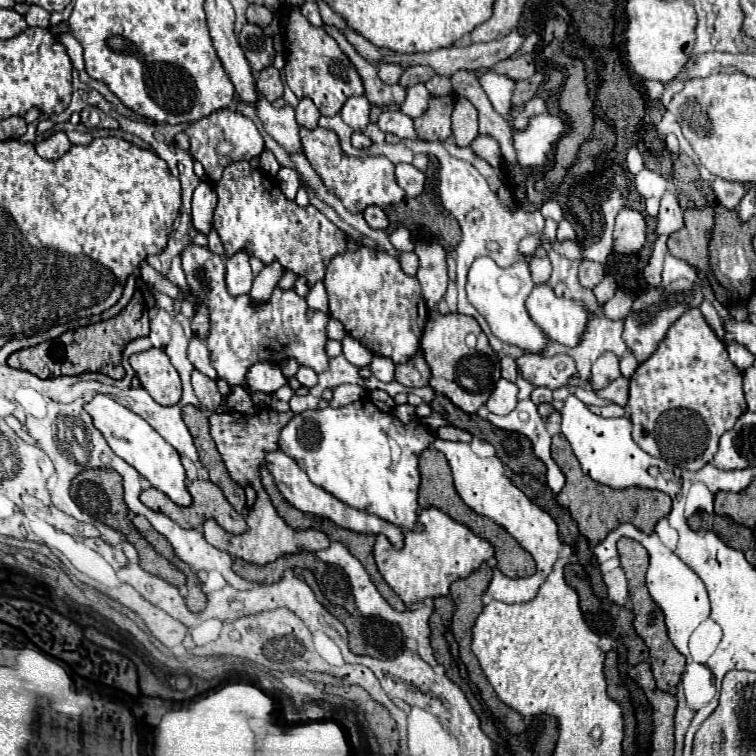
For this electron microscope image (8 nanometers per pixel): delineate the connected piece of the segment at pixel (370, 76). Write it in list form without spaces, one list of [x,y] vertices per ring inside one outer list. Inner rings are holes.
[[[325,25],[325,31],[337,41],[337,45],[343,49],[343,53],[349,57],[349,61],[355,65],[361,81],[363,81],[363,87],[365,87],[365,97],[369,99],[371,105],[377,105],[377,107],[387,107],[391,103],[403,103],[405,101],[405,87],[401,87],[399,83],[395,85],[385,85],[379,77],[377,77],[377,67],[373,67],[371,63],[367,63],[363,57],[357,55],[355,47],[335,29],[335,27],[329,27]]]

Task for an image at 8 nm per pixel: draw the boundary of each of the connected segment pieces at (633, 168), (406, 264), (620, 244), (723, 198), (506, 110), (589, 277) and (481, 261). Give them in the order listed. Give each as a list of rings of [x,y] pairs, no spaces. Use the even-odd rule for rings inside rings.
[[[631,147],[627,153],[627,169],[631,175],[637,175],[643,169],[643,159],[641,159],[641,153],[637,151],[637,147]]]
[[[401,253],[401,255],[399,255],[399,263],[401,263],[401,267],[403,267],[403,271],[405,271],[407,275],[413,277],[413,275],[417,273],[419,259],[417,259],[415,253]]]
[[[623,207],[615,221],[613,233],[613,251],[615,253],[633,253],[639,251],[645,243],[645,219],[639,211]]]
[[[719,177],[713,181],[713,193],[715,193],[717,201],[727,209],[735,209],[739,205],[741,197],[745,195],[745,191],[747,189],[739,183],[729,183],[729,181],[719,179]]]
[[[475,69],[473,73],[477,73],[479,83],[487,93],[493,109],[499,115],[503,115],[507,121],[511,121],[511,93],[513,93],[515,81],[505,75],[497,75],[489,69]]]
[[[583,261],[583,265],[579,265],[579,283],[583,287],[593,289],[603,277],[605,277],[605,265],[595,261]]]
[[[477,257],[467,275],[467,299],[485,317],[493,335],[509,345],[521,347],[523,351],[541,353],[545,349],[547,337],[531,321],[527,309],[525,309],[525,299],[529,297],[533,287],[535,287],[535,283],[531,279],[531,271],[529,271],[527,263],[523,263],[523,261],[503,269],[491,257]]]

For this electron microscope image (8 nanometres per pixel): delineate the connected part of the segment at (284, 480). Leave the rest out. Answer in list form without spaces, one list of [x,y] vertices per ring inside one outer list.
[[[281,449],[267,453],[265,459],[267,459],[267,469],[269,469],[269,471],[273,473],[273,477],[275,477],[277,489],[281,491],[281,495],[283,495],[295,509],[299,509],[299,511],[303,511],[303,513],[317,515],[317,517],[325,517],[325,519],[329,519],[329,521],[333,521],[333,523],[337,523],[337,525],[341,525],[341,527],[345,527],[345,529],[357,531],[357,533],[373,533],[373,535],[383,533],[383,535],[387,535],[387,539],[393,543],[395,549],[401,549],[401,547],[403,547],[403,531],[401,531],[397,525],[393,525],[393,523],[389,523],[389,521],[383,521],[383,519],[379,519],[379,517],[375,517],[375,515],[371,515],[371,513],[365,513],[365,511],[361,511],[361,509],[349,507],[347,503],[339,501],[337,497],[333,497],[333,495],[327,493],[325,489],[321,489],[319,485],[311,483],[311,479],[307,477],[307,473],[305,473],[289,455],[285,455]]]

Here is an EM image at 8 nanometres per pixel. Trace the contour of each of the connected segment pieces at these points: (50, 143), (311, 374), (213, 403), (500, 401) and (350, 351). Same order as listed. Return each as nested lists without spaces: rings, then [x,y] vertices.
[[[59,131],[59,133],[53,133],[49,139],[37,143],[35,147],[37,147],[37,153],[43,159],[55,161],[55,159],[59,159],[61,155],[65,155],[71,149],[71,141],[67,139],[67,135],[63,131]]]
[[[301,367],[295,377],[297,377],[297,381],[299,381],[301,385],[305,385],[305,387],[313,387],[313,385],[317,383],[317,373],[315,373],[313,369],[307,369],[307,367]]]
[[[193,371],[193,389],[195,389],[195,395],[197,395],[201,407],[205,407],[209,413],[213,413],[221,405],[221,395],[217,391],[217,385],[215,385],[215,381],[209,381],[207,375]]]
[[[499,379],[495,391],[491,393],[491,397],[487,401],[487,409],[497,415],[511,413],[517,405],[517,393],[519,393],[519,387],[513,381]]]
[[[347,335],[343,339],[343,355],[355,367],[367,367],[371,363],[371,359],[373,359],[373,353],[365,345],[361,345],[359,341],[355,341],[351,335]]]

